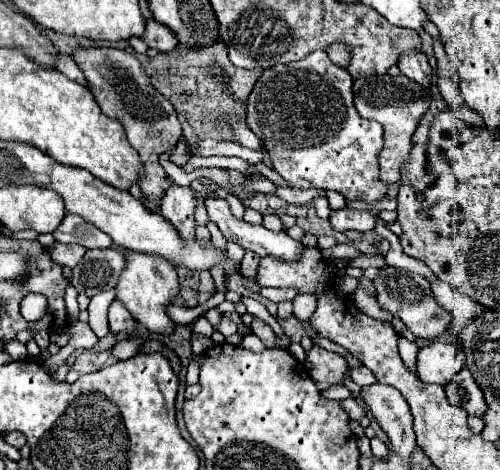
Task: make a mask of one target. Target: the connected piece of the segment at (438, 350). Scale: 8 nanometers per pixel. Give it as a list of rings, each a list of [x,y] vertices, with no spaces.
[[[433,341],[417,353],[417,377],[423,383],[447,385],[465,367],[465,353],[453,343]]]

